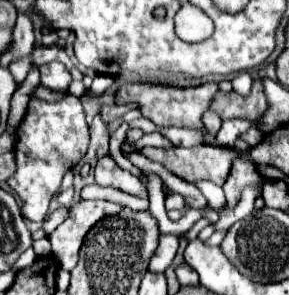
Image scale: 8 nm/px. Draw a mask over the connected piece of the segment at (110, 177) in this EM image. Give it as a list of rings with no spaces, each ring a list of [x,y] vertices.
[[[106,155],[98,161],[96,169],[94,169],[94,181],[102,187],[116,187],[124,193],[130,193],[130,195],[136,195],[136,197],[148,198],[148,191],[142,187],[140,181],[128,181],[130,173],[120,169],[116,165],[116,161]]]

